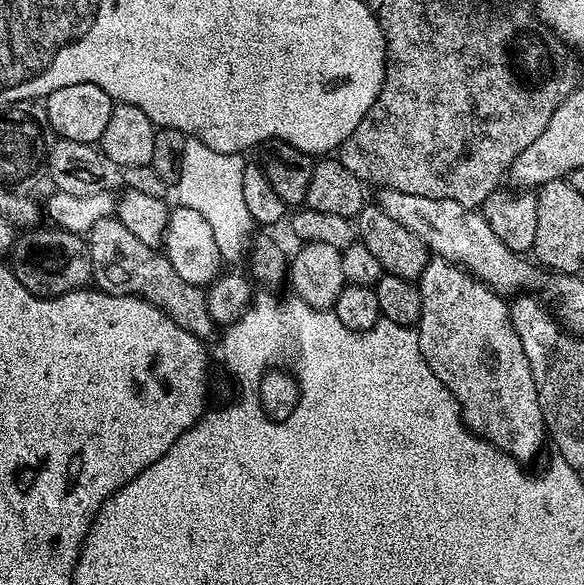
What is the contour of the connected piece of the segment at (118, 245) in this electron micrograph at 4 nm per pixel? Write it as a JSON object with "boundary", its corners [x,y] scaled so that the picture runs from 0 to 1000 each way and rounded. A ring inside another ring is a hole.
{"boundary":[[[199,368],[168,376],[147,398],[147,410],[151,441],[158,444],[158,480],[173,501],[241,508],[291,538],[305,559],[339,578],[358,579],[373,569],[360,538],[354,499],[344,489],[318,484],[318,477],[308,475],[286,432],[264,421],[250,421],[221,390],[211,386]]]}

